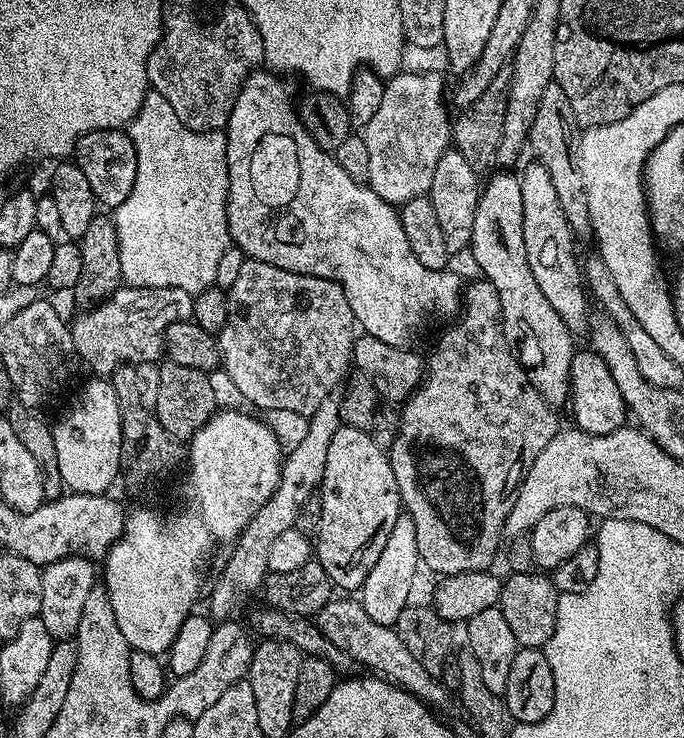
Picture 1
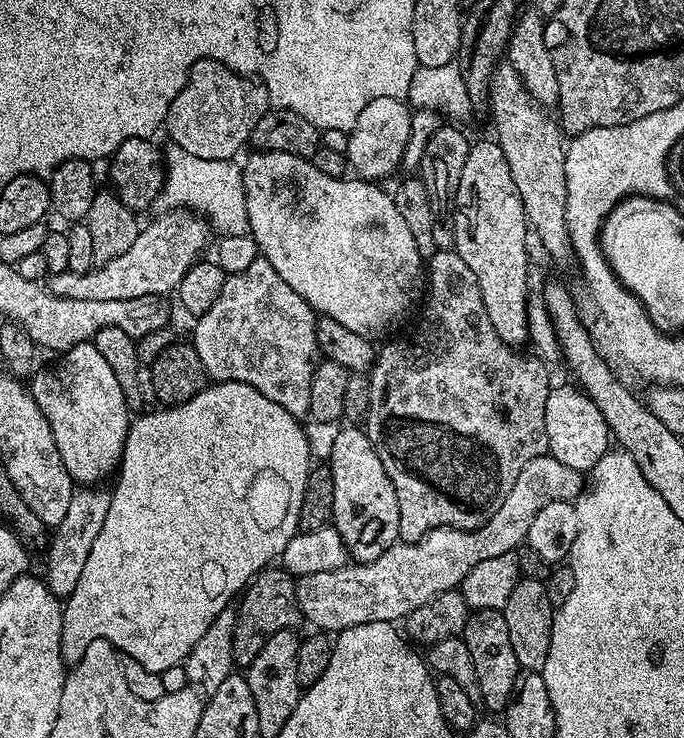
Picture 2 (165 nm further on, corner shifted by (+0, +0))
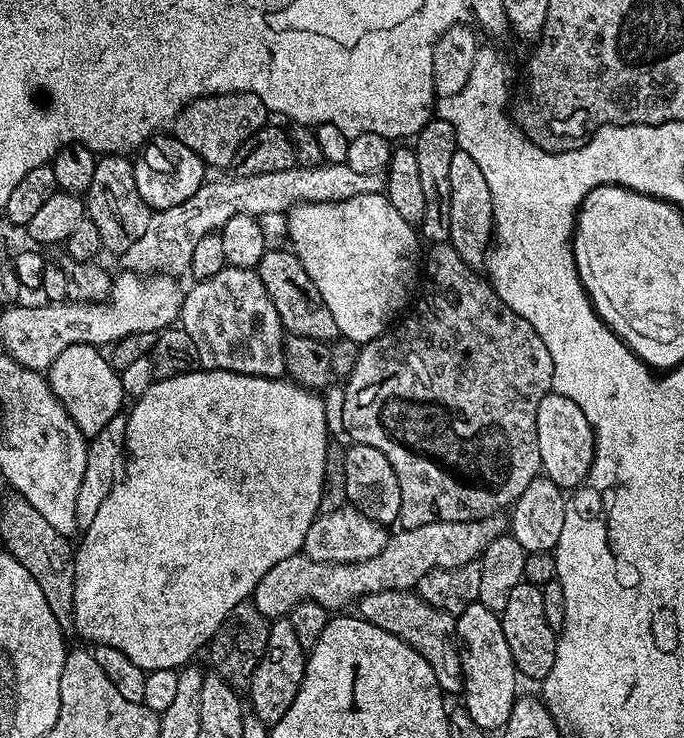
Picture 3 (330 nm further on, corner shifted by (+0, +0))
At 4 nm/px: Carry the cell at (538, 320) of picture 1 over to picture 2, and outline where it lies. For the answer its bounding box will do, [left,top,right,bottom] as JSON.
[450,139,530,346]

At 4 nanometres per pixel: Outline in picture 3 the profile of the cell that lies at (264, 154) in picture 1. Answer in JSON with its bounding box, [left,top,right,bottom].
[286,194,422,346]

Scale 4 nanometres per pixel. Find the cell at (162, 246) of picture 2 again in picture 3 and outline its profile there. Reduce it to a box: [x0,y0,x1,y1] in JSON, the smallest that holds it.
[122,162,388,274]

